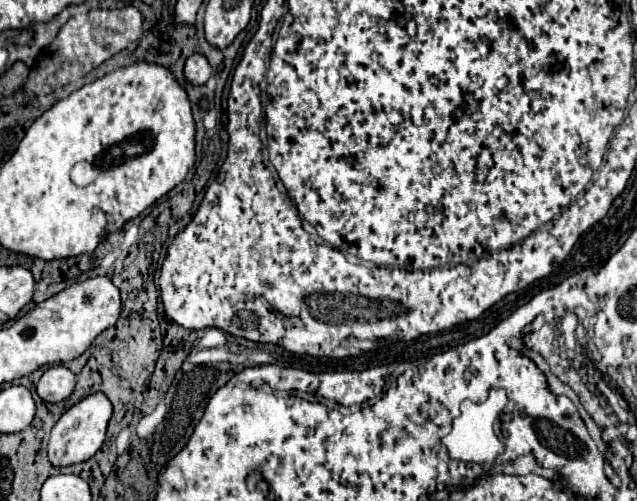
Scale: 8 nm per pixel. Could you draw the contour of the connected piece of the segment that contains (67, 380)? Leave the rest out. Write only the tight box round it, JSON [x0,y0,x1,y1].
[37,366,75,402]

